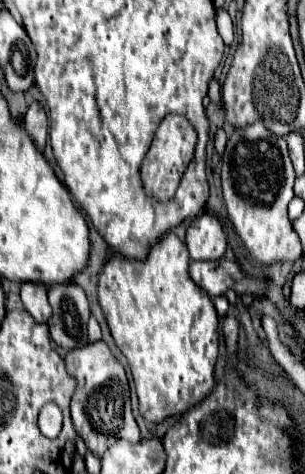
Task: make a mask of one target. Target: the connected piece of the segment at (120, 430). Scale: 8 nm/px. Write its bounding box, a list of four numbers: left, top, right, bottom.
[65,341,139,457]

